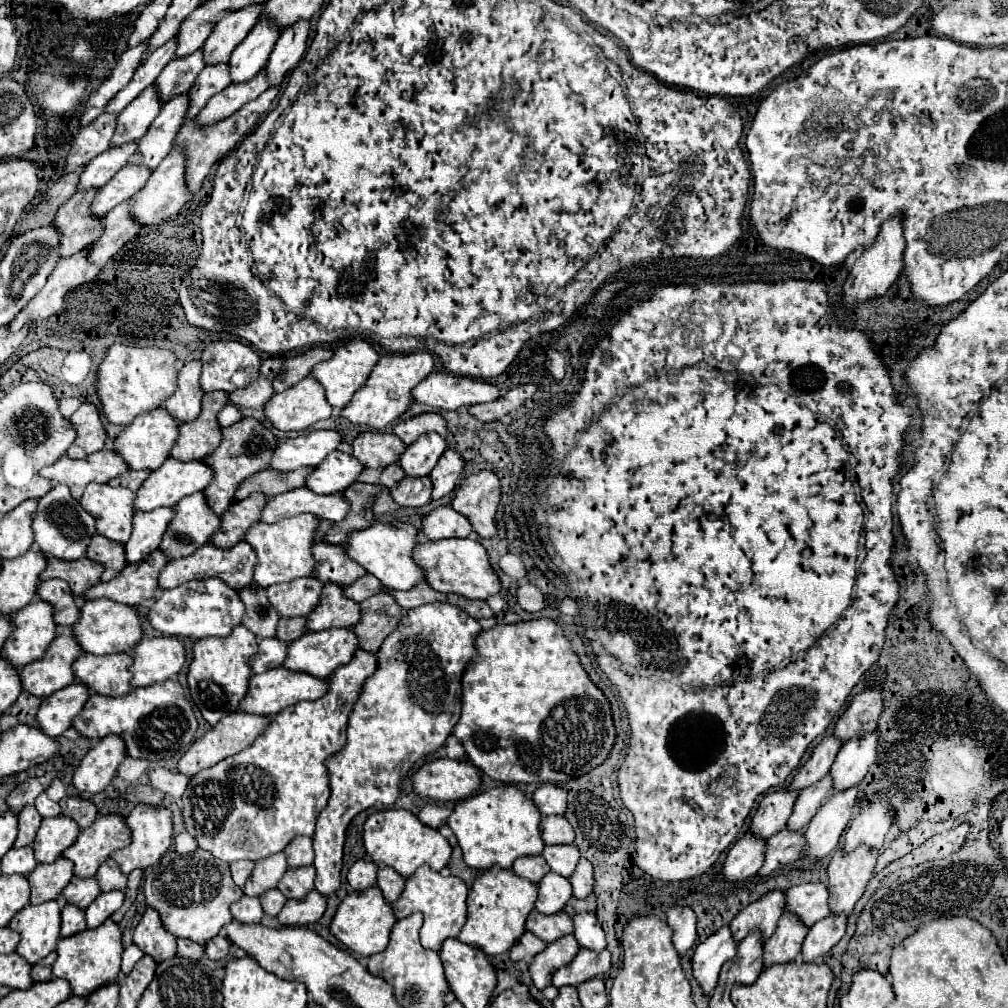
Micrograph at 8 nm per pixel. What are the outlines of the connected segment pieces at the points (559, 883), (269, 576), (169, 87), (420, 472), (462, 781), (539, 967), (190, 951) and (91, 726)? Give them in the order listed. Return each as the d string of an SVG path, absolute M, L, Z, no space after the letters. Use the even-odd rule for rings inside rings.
M548 872L540 882L538 882L538 900L536 900L536 910L542 914L552 914L564 908L564 904L572 898L572 884L568 878Z
M298 514L278 524L252 524L242 536L256 550L258 564L254 568L254 584L260 588L268 588L276 582L290 582L302 576L312 576L314 558L310 556L310 548L314 544L314 532L318 528L318 518L310 514Z
M194 52L194 56L186 56L186 60L170 60L166 68L160 72L158 80L154 82L158 100L164 104L172 100L174 96L186 94L190 84L194 84L196 76L204 68L202 64L202 52Z
M436 432L422 434L400 454L398 464L402 466L406 476L428 476L430 468L434 468L444 450L446 440L442 436L438 436Z
M438 758L412 774L412 790L426 800L456 802L472 796L480 786L480 772L470 762Z
M572 934L560 936L558 940L546 944L542 952L538 952L532 958L530 964L530 978L538 990L544 990L552 982L552 972L556 972L560 966L570 964L570 960L578 952L578 942Z
M178 940L178 956L184 956L184 958L202 958L204 956L204 946L200 944L194 944L190 940Z
M176 680L158 682L154 686L132 688L128 694L112 698L90 694L88 702L72 720L72 728L84 738L104 738L116 734L126 744L126 754L144 760L164 760L180 756L194 742L198 722L192 704L186 700L182 686Z

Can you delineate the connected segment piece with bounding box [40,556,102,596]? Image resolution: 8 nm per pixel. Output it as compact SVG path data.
M46 556L46 568L40 574L40 580L50 580L50 578L60 578L64 582L68 582L68 586L72 588L74 594L82 594L84 588L94 586L100 580L102 574L102 566L94 564L88 558L80 558L80 560L58 560L54 556Z

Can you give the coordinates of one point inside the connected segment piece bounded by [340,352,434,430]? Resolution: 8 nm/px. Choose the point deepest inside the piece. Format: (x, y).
(385, 395)

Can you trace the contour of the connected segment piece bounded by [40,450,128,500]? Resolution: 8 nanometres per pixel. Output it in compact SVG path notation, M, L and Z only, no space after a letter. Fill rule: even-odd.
M100 450L80 460L62 456L52 466L42 468L40 474L46 480L66 484L70 488L70 494L78 500L90 482L106 484L108 480L124 474L126 470L128 466L118 454L114 454L112 450Z

